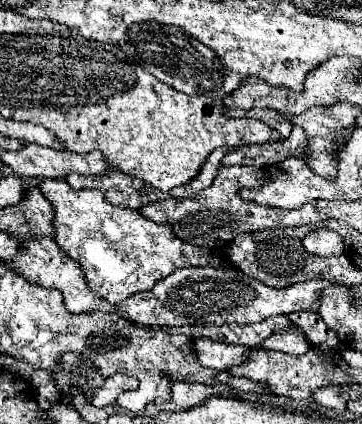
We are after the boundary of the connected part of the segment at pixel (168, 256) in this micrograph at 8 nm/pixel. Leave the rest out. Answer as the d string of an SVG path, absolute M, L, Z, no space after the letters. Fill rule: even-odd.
M41 180L37 188L55 212L55 242L81 264L87 286L111 304L121 304L135 292L151 290L157 280L187 266L231 266L223 252L179 240L169 224L143 218L137 210L113 206L99 190L73 190L65 180Z

